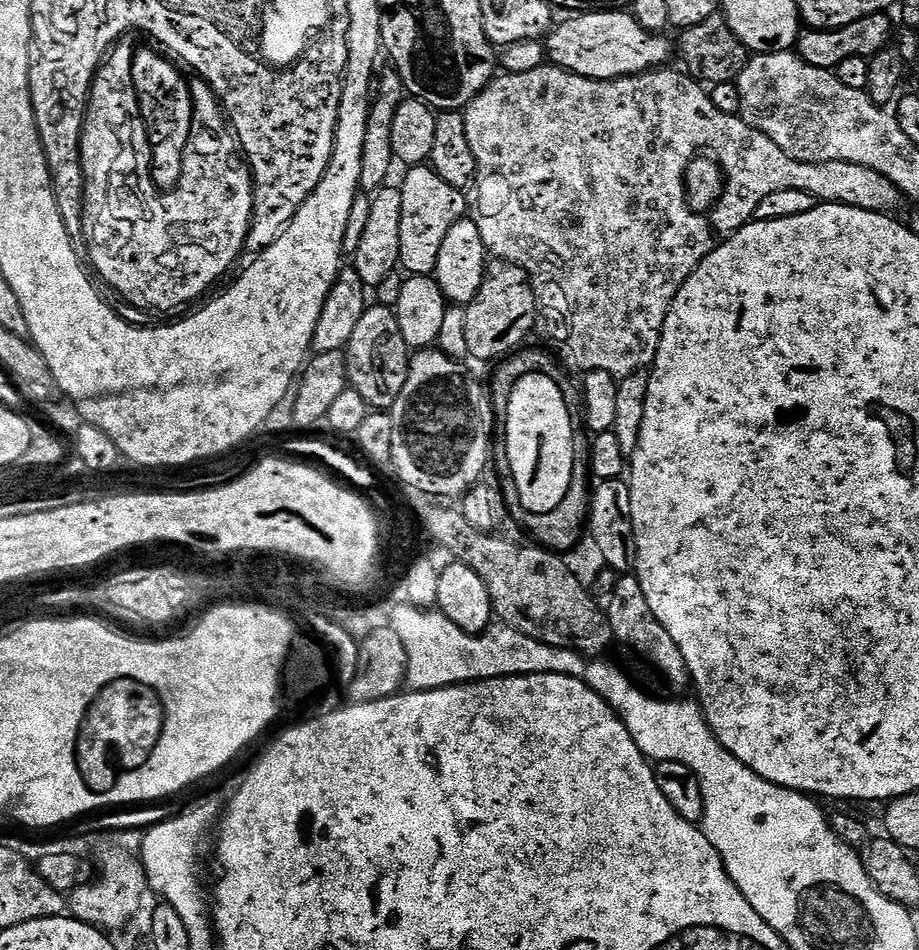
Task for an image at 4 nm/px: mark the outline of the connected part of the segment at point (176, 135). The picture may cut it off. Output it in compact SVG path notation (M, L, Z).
M137 47L132 57L132 77L152 151L151 183L156 188L175 189L182 174L182 158L188 141L186 126L192 123L192 92L186 76L167 60L167 55L164 56L159 56L152 48Z

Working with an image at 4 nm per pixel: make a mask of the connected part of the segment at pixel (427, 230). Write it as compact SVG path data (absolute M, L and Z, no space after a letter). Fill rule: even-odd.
M412 166L404 181L398 184L402 194L402 234L400 235L399 267L413 276L432 276L438 262L438 250L454 222L465 219L470 212L470 200L463 191L442 178L430 166Z

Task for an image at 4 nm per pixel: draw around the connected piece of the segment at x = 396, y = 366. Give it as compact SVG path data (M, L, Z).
M368 306L358 321L358 326L351 334L346 347L348 357L348 382L351 388L358 390L367 402L369 409L390 410L402 394L402 386L406 386L408 369L410 367L410 349L406 346L406 338L402 338L402 330L398 330L398 318L395 311L383 306Z

